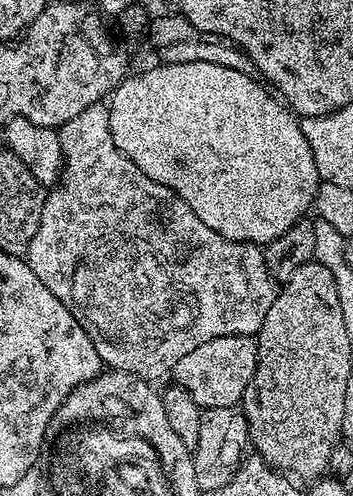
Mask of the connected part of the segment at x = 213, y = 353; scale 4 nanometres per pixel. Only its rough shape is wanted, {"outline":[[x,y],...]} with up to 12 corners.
{"outline":[[252,337],[194,347],[171,371],[201,410],[237,408],[256,370]]}

